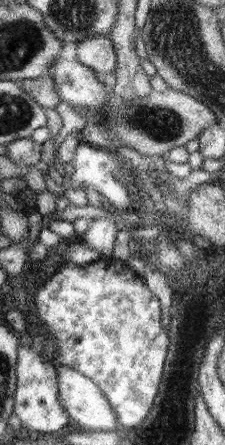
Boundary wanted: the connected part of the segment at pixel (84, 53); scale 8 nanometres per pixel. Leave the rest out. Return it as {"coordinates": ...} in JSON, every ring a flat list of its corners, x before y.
{"coordinates":[[95,34,90,38,83,38,77,43,76,52,81,63,101,76,117,69,115,48,108,34]]}

